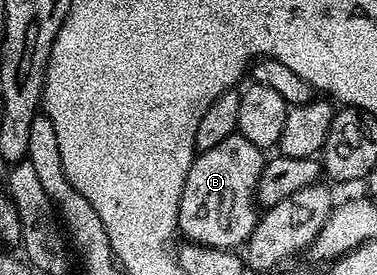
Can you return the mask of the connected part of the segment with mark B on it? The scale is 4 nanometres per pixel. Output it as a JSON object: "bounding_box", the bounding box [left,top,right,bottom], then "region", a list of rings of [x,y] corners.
{"bounding_box":[178,133,266,249],"region":[[[239,133],[226,137],[226,141],[218,141],[214,149],[199,152],[190,165],[190,173],[186,173],[186,185],[182,185],[182,201],[178,205],[179,234],[189,243],[202,246],[227,249],[240,249],[247,244],[252,230],[256,228],[258,204],[256,202],[256,186],[262,173],[266,155],[261,148],[255,147],[246,137]]]}

